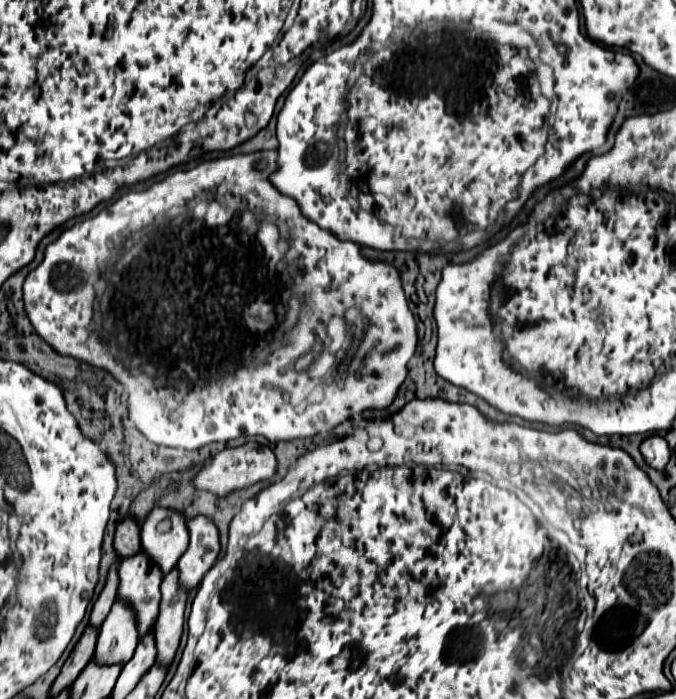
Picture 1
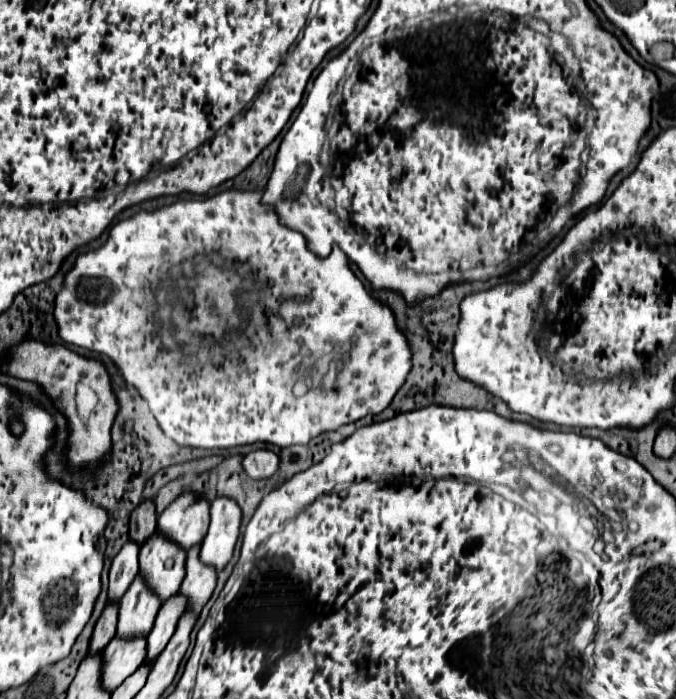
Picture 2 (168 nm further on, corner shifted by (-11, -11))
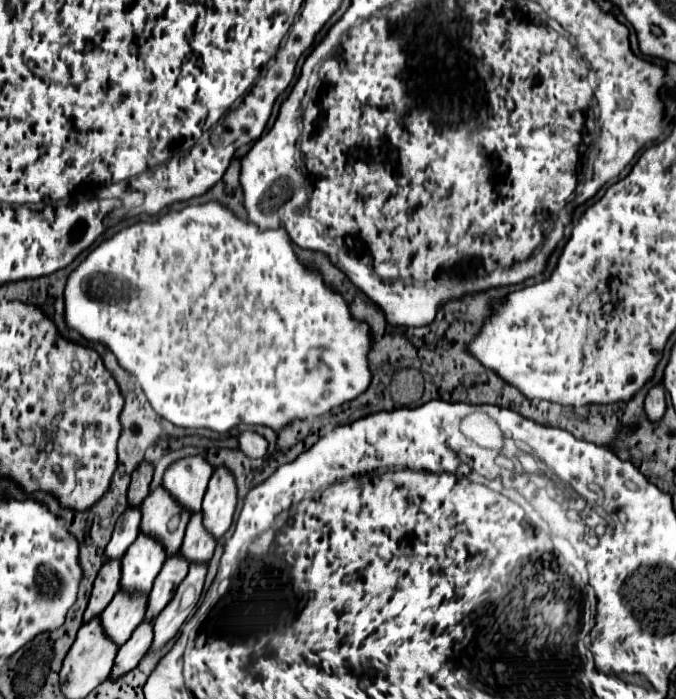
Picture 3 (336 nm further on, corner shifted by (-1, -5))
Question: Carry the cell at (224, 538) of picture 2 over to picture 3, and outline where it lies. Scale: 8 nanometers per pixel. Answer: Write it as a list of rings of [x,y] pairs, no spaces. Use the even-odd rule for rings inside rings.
[[[221,466],[213,472],[203,498],[205,528],[213,532],[215,538],[221,538],[229,530],[233,522],[235,506],[237,506],[237,484],[233,472]]]

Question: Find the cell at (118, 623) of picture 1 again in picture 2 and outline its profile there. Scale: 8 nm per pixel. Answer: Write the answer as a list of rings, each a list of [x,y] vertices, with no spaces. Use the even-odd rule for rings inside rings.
[[[137,576],[131,588],[125,592],[123,602],[119,604],[117,638],[121,640],[147,638],[159,608],[161,608],[159,600],[155,600],[155,596],[151,596],[143,588],[143,584],[139,584],[139,576]]]

